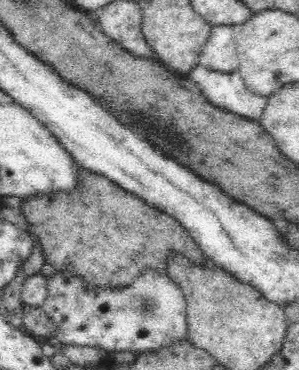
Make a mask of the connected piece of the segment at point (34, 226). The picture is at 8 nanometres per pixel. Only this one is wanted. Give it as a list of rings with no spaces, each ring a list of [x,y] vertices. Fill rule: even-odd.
[[[79,166],[76,173],[76,190],[28,196],[20,205],[30,224],[30,233],[42,244],[45,262],[52,265],[56,272],[72,272],[74,276],[81,276],[88,289],[114,289],[132,284],[132,280],[146,268],[167,272],[167,259],[172,251],[182,253],[194,264],[204,265],[207,262],[207,257],[173,216],[146,204],[101,174]],[[130,242],[144,244],[144,260],[130,260],[130,254],[128,258],[118,258],[126,256],[126,246]]]

